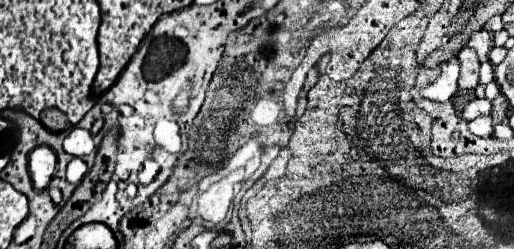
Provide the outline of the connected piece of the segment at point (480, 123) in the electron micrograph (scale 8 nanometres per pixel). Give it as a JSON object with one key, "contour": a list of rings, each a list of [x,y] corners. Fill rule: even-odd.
{"contour":[[[483,115],[483,117],[477,117],[475,121],[469,123],[469,131],[473,135],[479,135],[479,137],[491,137],[493,135],[493,121],[491,121],[491,115]]]}

